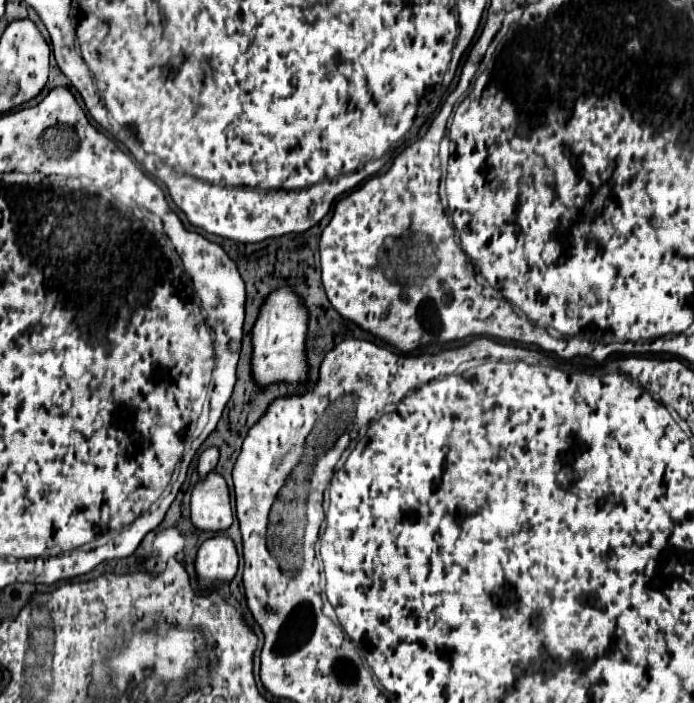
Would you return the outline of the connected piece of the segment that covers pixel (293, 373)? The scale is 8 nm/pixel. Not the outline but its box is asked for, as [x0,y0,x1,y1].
[252,289,308,385]

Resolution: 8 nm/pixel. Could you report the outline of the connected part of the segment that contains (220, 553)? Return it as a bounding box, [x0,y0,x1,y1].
[196,535,238,591]

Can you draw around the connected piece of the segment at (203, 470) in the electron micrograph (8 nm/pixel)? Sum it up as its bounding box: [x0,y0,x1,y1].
[198,447,218,477]

